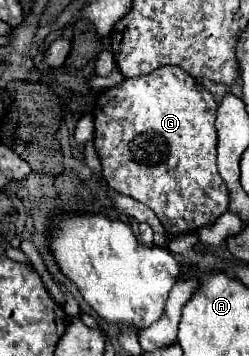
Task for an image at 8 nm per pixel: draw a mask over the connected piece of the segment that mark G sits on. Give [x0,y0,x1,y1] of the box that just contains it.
[95,66,229,236]

